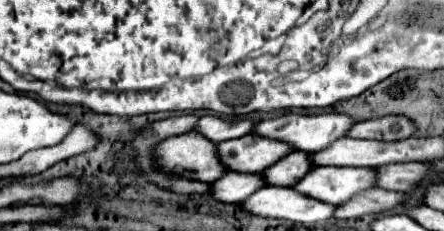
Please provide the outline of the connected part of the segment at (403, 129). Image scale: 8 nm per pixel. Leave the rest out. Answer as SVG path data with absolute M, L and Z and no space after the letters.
M393 117L387 119L371 119L367 123L355 123L347 137L353 139L375 139L375 141L401 141L415 133L415 125L407 117Z

